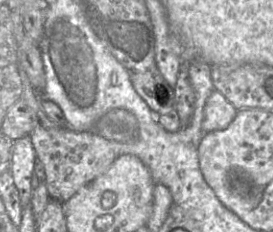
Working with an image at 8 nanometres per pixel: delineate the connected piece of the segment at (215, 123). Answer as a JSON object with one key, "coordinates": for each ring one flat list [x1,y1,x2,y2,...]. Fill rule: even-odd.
{"coordinates":[[214,90,208,97,202,128,205,133,226,129,235,119,238,110,222,95]]}

